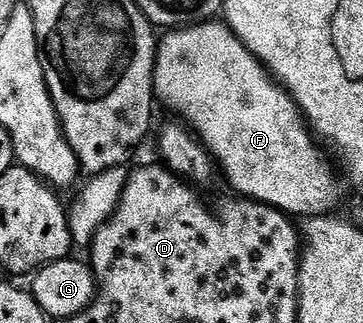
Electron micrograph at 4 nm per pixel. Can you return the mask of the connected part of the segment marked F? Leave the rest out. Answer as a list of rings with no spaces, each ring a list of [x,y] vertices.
[[[222,20],[200,22],[185,28],[174,28],[169,31],[166,39],[159,41],[154,55],[154,97],[159,103],[162,102],[174,114],[179,114],[181,121],[196,135],[199,142],[210,151],[210,157],[214,159],[217,169],[226,177],[226,182],[235,190],[235,195],[246,200],[253,200],[263,206],[272,206],[281,210],[287,216],[299,214],[299,219],[319,218],[321,214],[329,214],[337,211],[338,201],[342,198],[342,186],[334,175],[334,166],[326,159],[326,154],[321,150],[323,147],[316,141],[301,108],[294,103],[294,97],[283,88],[275,79],[274,75],[258,61],[258,57],[244,45],[238,37],[230,31],[229,26]]]

